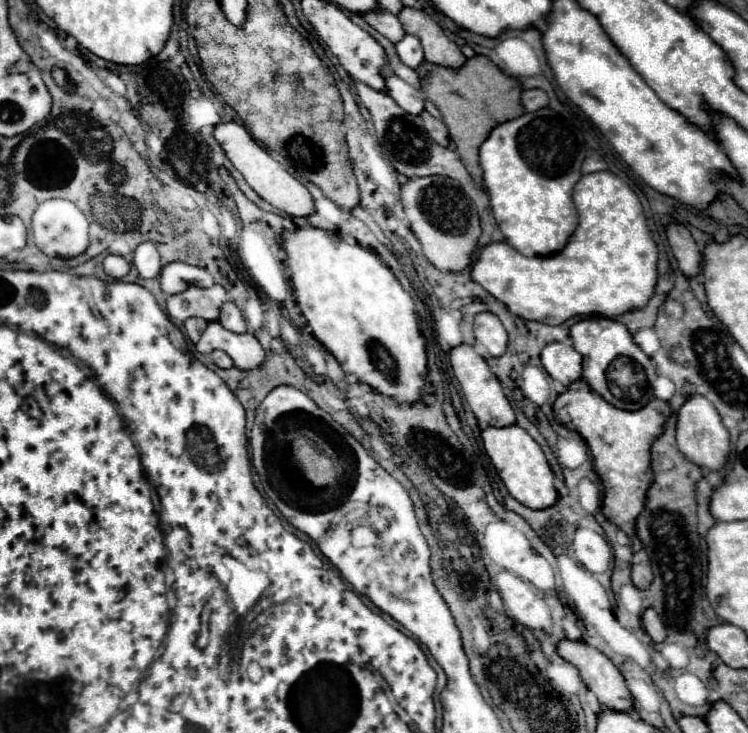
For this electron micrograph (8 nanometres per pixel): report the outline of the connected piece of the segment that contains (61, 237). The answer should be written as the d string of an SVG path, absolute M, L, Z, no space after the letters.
M47 199L33 213L33 239L35 245L47 257L75 257L83 253L89 245L89 223L85 215L75 207L75 203L65 199Z

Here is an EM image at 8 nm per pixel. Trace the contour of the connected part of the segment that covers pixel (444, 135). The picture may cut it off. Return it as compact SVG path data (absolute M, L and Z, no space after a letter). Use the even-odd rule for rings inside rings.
M423 111L419 117L421 117L423 125L425 125L425 131L429 133L429 137L431 137L433 141L437 141L437 143L441 143L441 145L447 145L447 143L449 143L449 133L447 133L447 127L443 125L443 121L431 117L427 111Z

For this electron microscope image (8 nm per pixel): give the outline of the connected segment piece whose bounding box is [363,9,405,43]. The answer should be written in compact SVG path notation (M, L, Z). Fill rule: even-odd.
M385 9L367 11L367 13L363 13L363 19L365 19L375 31L379 31L381 35L385 35L391 43L397 43L397 41L405 35L405 31L403 31L399 19L397 19L393 13L385 11Z

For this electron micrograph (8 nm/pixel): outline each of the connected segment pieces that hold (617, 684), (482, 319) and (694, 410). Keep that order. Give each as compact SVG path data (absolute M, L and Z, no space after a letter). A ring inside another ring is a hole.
M561 639L561 641L557 643L557 653L559 653L565 661L569 661L571 665L575 665L575 667L579 669L583 683L597 695L597 699L599 699L599 703L601 703L603 707L615 709L615 711L631 711L633 701L631 701L631 693L629 693L629 689L627 689L627 685L625 685L623 675L621 675L619 669L611 663L611 659L607 659L599 649L591 647L591 645L585 643L585 641Z
M493 313L475 317L475 341L485 357L501 357L507 349L507 331Z
M689 395L689 399L677 411L677 429L675 429L679 451L695 465L705 469L721 469L729 455L729 431L721 423L721 417L713 403L703 395Z

